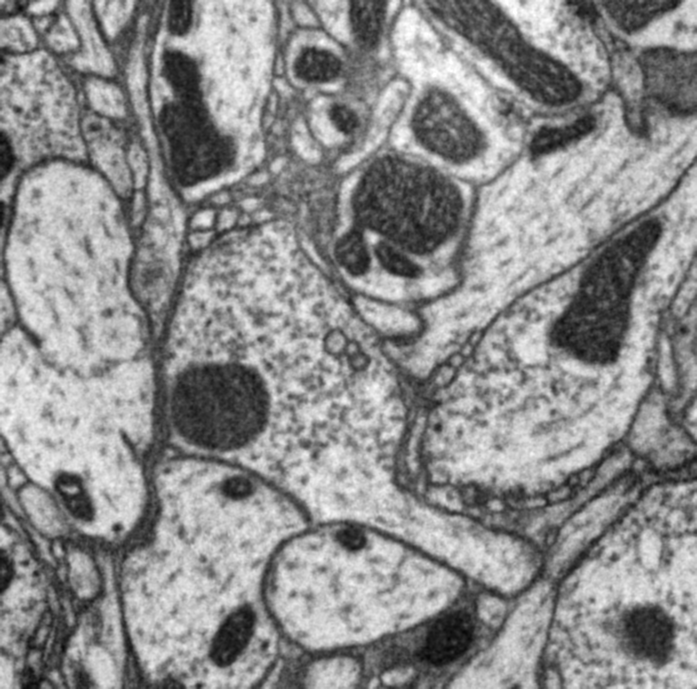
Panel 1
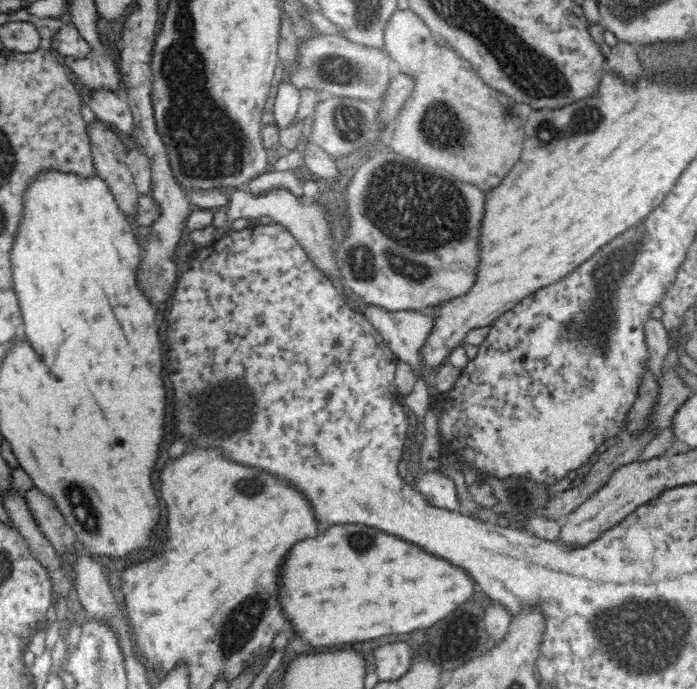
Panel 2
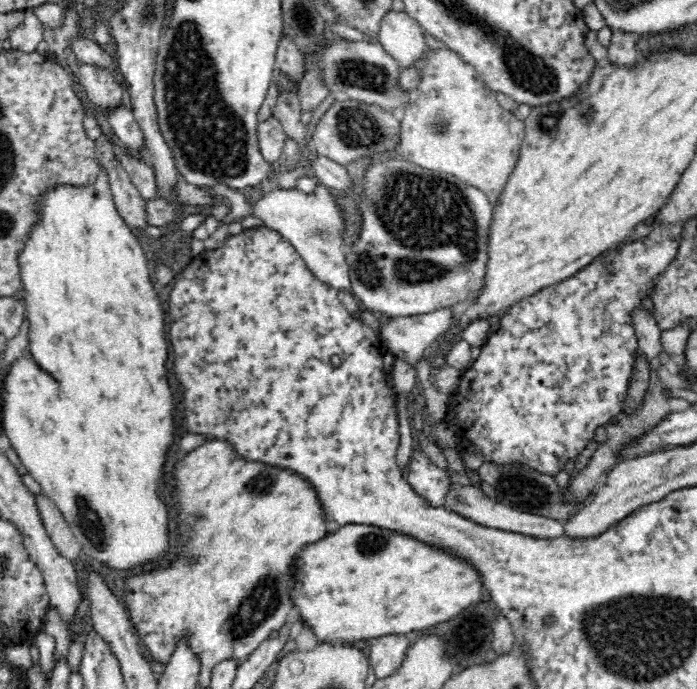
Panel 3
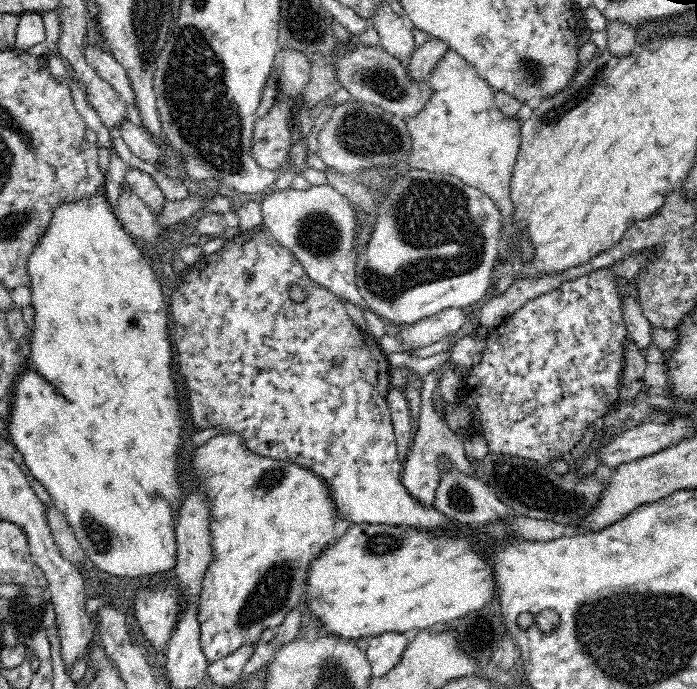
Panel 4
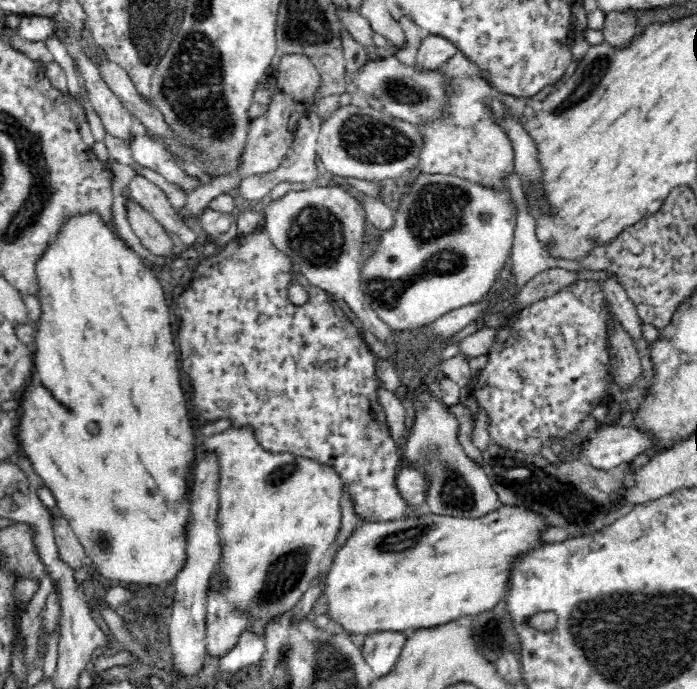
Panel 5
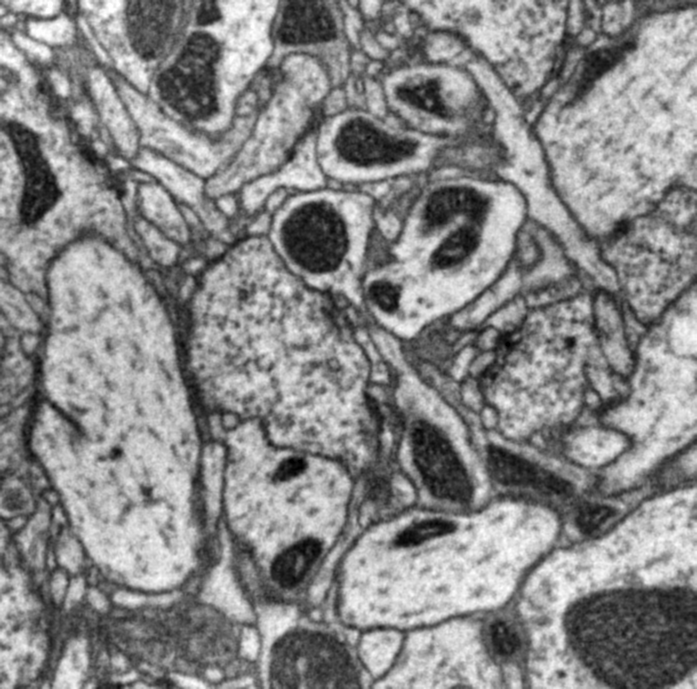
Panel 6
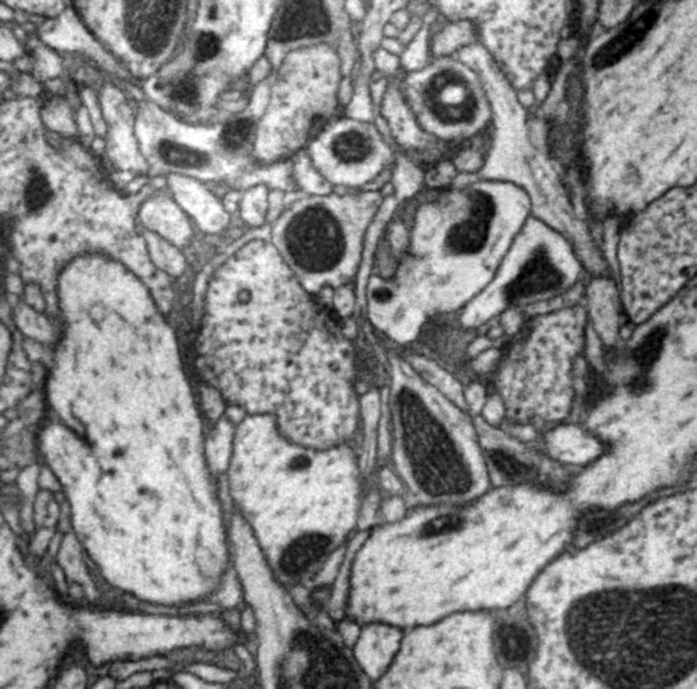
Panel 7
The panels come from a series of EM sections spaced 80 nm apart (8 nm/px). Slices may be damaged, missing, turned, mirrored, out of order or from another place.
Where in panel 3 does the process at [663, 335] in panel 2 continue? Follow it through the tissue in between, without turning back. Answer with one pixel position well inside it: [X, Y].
[647, 333]

